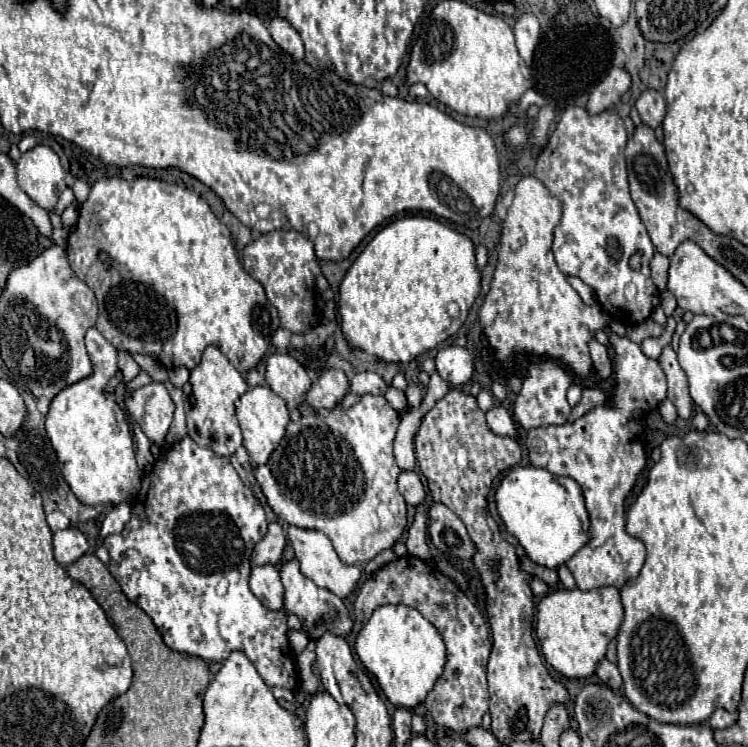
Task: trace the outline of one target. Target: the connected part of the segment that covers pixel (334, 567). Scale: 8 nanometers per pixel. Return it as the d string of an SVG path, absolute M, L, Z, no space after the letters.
M287 528L287 538L291 540L293 544L293 550L295 550L295 556L297 560L301 562L301 572L311 578L317 586L321 588L327 588L331 590L335 596L339 598L347 598L353 588L357 586L359 578L361 578L361 568L357 566L347 566L347 564L341 564L341 560L337 558L335 554L335 548L331 544L331 540L323 534L323 532L317 532L317 530L303 530L303 528Z

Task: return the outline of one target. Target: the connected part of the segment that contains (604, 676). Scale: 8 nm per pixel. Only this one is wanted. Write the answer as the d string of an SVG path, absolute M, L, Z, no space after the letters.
M603 660L599 666L597 666L597 676L615 692L621 690L623 686L623 680L621 680L621 674L619 674L619 668L615 664L611 664L609 660Z

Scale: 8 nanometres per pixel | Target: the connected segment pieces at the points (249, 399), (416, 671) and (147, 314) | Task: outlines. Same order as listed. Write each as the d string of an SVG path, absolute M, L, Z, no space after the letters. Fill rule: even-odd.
M255 386L247 390L237 402L237 420L243 432L243 446L247 448L253 464L265 464L271 456L271 452L279 446L279 442L285 436L285 428L289 424L289 412L287 404L281 396L277 396L269 386Z
M403 604L377 608L359 632L355 640L355 650L363 666L371 674L375 674L389 702L403 708L415 708L417 704L425 702L437 678L443 674L443 666L447 662L445 642L439 630L415 608Z
M103 178L99 182L95 182L91 186L91 194L87 198L87 202L81 206L79 210L79 222L77 222L77 228L69 234L69 242L67 242L67 258L69 258L69 264L73 268L73 272L95 292L97 296L97 306L99 306L99 318L97 318L97 328L99 332L117 348L117 350L125 350L125 352L139 352L139 354L147 354L151 356L153 360L157 360L159 364L163 364L165 368L177 368L177 366L185 366L187 370L193 370L199 360L201 360L201 354L207 346L217 346L221 348L221 352L229 358L229 362L241 372L249 372L253 370L265 356L267 348L269 348L269 342L271 342L271 336L273 336L273 326L271 326L271 314L269 314L269 306L267 306L267 298L265 298L265 290L263 286L251 278L239 258L237 258L237 250L233 246L233 238L231 238L231 232L229 228L211 212L209 204L199 196L195 194L193 190L187 192L185 186L179 186L179 184L171 184L171 182L161 182L161 180L155 180L155 178L137 178L135 182L127 182L123 178ZM99 252L107 252L113 260L111 268L107 268L99 258L97 254Z

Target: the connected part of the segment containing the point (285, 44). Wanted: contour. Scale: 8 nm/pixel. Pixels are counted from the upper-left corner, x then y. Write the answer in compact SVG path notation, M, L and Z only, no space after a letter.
M273 18L269 32L271 32L273 40L285 52L291 52L291 56L295 56L297 60L303 60L303 40L301 40L299 32L285 18Z

